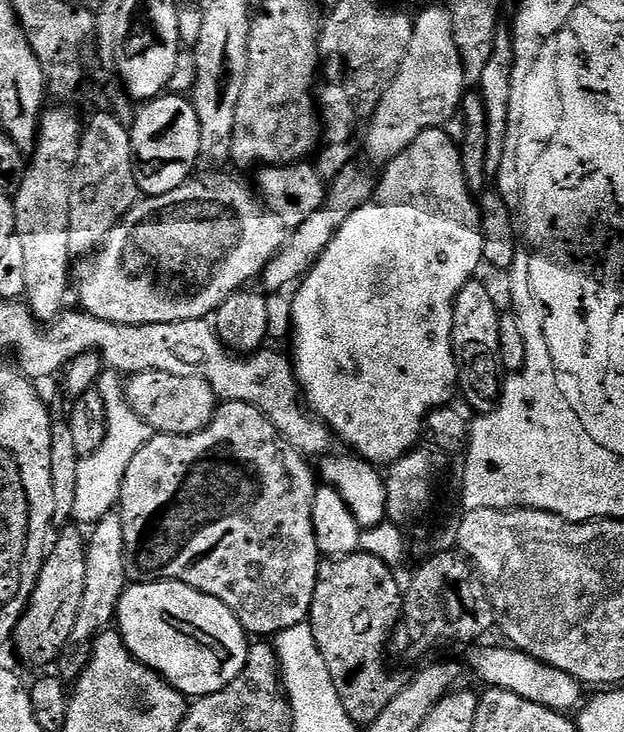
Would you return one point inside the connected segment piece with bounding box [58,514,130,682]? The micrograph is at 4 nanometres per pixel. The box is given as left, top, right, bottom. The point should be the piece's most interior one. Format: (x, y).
(106, 580)

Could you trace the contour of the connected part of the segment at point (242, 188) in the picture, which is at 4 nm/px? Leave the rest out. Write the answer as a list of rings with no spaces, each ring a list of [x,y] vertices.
[[[212,170],[216,172],[208,172],[205,176],[200,176],[201,174],[193,175],[191,180],[186,181],[182,186],[178,186],[178,190],[170,190],[170,194],[162,194],[161,196],[149,196],[147,198],[141,199],[139,203],[136,203],[134,207],[127,213],[120,221],[117,222],[117,225],[114,226],[112,231],[109,233],[109,236],[106,237],[105,242],[99,248],[99,251],[95,253],[95,256],[92,259],[89,259],[84,269],[80,272],[80,304],[79,307],[83,311],[87,312],[89,316],[94,318],[100,318],[106,322],[112,322],[114,324],[125,324],[126,326],[146,326],[147,324],[157,324],[158,322],[186,322],[187,320],[202,320],[208,317],[211,317],[218,310],[218,306],[222,306],[222,302],[226,302],[226,298],[230,298],[230,294],[241,291],[245,287],[244,284],[247,280],[252,280],[261,275],[265,266],[267,266],[270,261],[280,253],[285,244],[288,243],[290,239],[289,229],[285,228],[284,221],[280,219],[279,216],[273,214],[273,212],[268,211],[267,207],[257,197],[254,195],[253,189],[243,184],[240,180],[235,180],[232,176],[227,176],[226,173],[220,172],[224,170]]]

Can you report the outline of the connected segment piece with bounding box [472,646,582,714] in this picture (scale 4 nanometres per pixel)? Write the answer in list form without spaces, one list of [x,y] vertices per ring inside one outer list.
[[[503,646],[504,648],[476,648],[472,652],[472,668],[482,683],[488,684],[489,689],[502,692],[513,692],[524,700],[538,702],[547,708],[553,708],[555,712],[571,713],[579,709],[582,704],[580,691],[582,685],[570,674],[566,674],[557,668],[551,668],[549,664],[543,664],[533,656],[527,656],[519,648]]]

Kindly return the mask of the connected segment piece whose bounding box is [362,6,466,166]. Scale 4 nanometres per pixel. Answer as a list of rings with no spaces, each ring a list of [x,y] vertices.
[[[444,6],[428,8],[420,17],[415,17],[414,23],[410,50],[406,52],[394,82],[390,82],[382,96],[364,137],[363,151],[368,151],[369,158],[377,166],[398,158],[418,134],[431,128],[444,128],[447,120],[462,108],[466,81],[460,50],[455,42],[452,13]]]

